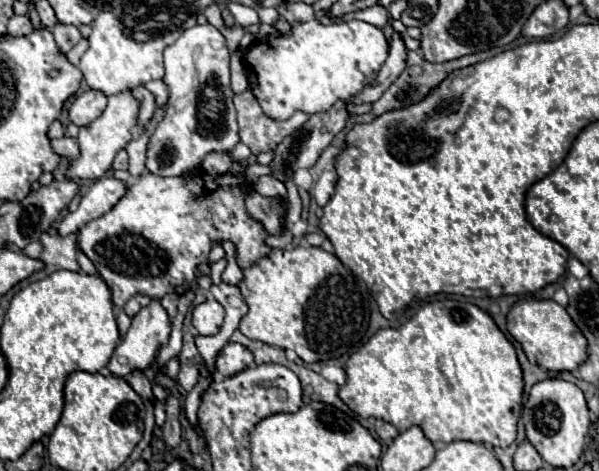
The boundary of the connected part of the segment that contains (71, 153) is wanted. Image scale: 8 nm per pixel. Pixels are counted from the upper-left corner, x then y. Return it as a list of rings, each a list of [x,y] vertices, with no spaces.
[[[60,137],[60,139],[52,139],[52,149],[66,159],[74,159],[78,157],[78,139],[76,137]]]

